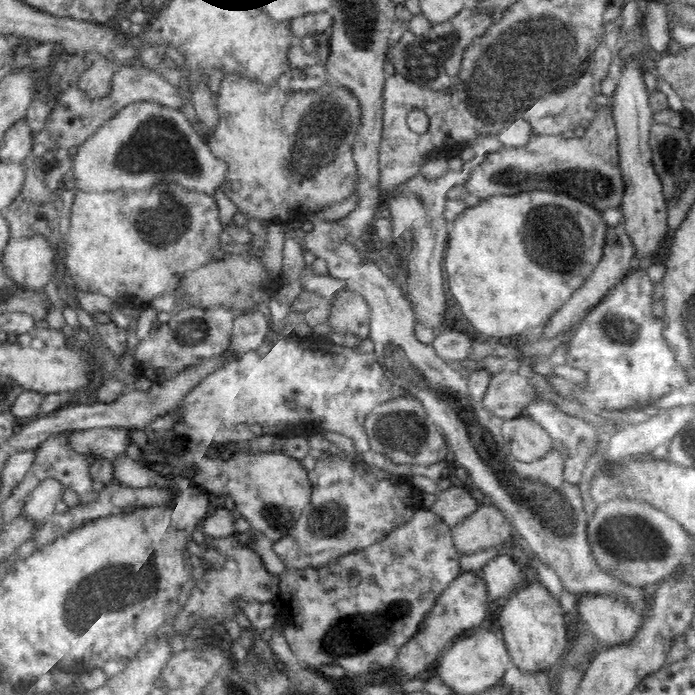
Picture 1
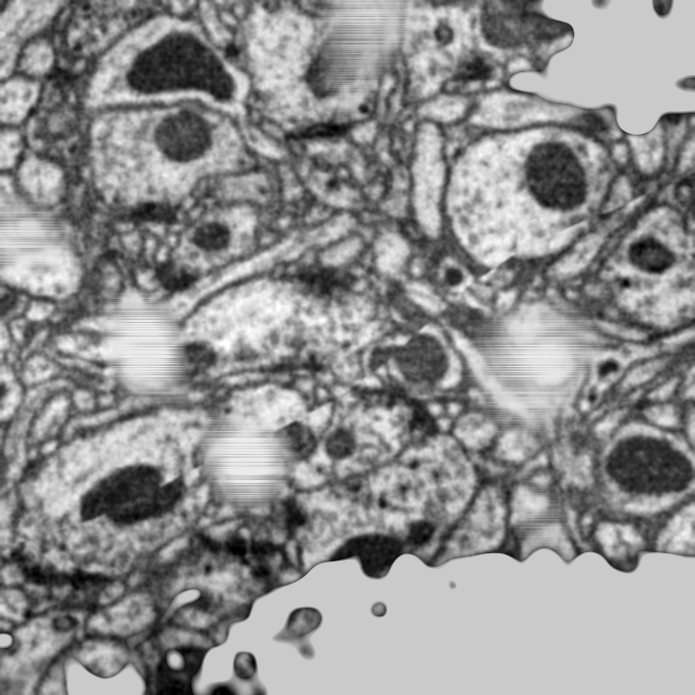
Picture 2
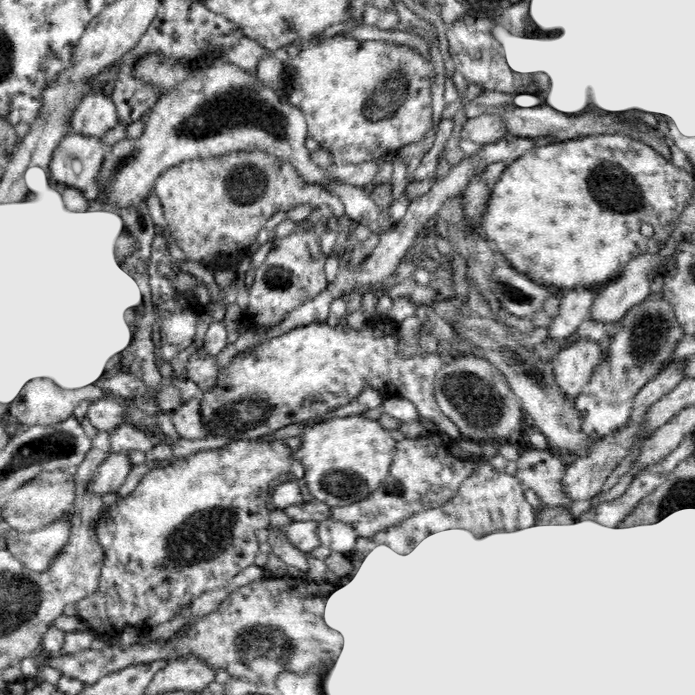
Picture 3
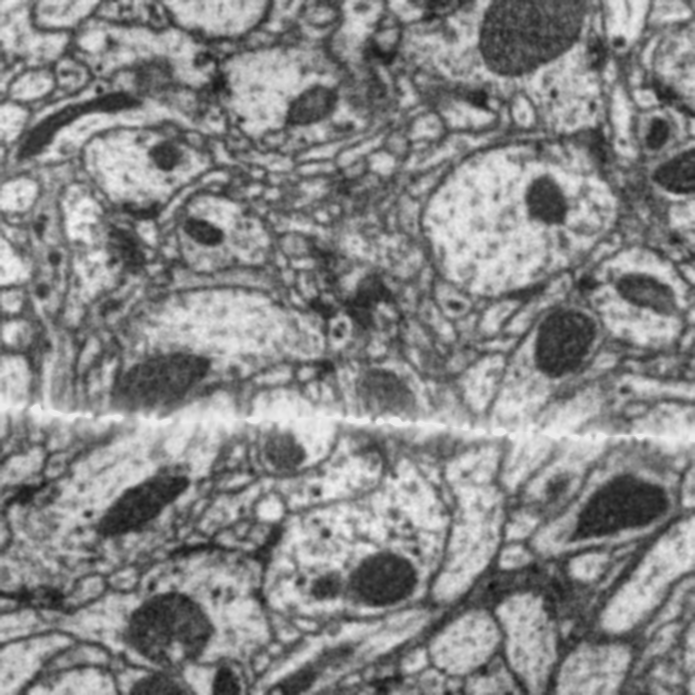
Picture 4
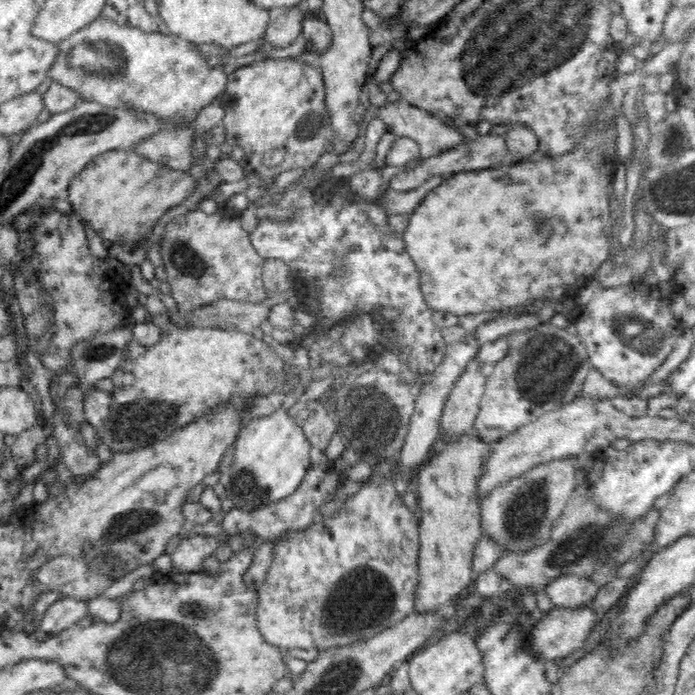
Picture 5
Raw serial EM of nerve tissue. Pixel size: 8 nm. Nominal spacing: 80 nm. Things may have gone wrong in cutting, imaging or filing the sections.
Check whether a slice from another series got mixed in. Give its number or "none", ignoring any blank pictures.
none

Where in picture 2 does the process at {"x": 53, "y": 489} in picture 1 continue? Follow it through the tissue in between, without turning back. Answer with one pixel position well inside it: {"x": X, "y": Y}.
{"x": 53, "y": 417}

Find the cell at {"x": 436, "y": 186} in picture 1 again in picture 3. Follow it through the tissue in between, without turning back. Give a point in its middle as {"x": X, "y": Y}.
{"x": 484, "y": 129}

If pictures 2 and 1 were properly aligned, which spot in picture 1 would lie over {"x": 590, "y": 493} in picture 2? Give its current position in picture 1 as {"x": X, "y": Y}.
{"x": 571, "y": 567}

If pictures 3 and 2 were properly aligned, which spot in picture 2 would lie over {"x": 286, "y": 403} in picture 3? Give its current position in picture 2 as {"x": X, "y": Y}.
{"x": 223, "y": 357}

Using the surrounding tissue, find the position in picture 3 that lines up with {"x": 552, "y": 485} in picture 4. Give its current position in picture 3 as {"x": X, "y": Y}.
{"x": 622, "y": 490}

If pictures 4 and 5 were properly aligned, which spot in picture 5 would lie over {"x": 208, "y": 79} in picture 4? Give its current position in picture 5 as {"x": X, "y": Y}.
{"x": 217, "y": 89}

